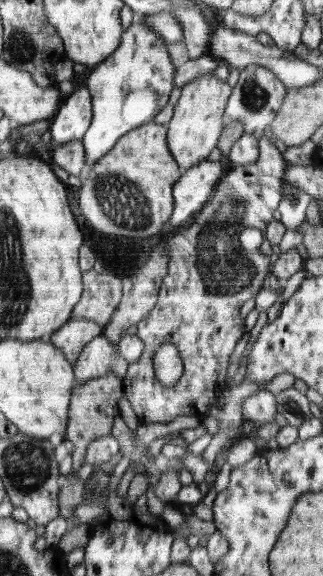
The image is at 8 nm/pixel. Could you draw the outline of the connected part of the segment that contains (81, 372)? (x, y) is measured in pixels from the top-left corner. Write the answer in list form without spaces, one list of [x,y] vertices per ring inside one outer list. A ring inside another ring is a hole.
[[[105,335],[91,340],[80,353],[75,363],[75,384],[87,383],[88,380],[114,374],[121,379],[126,377],[129,363],[123,361],[118,346]]]

